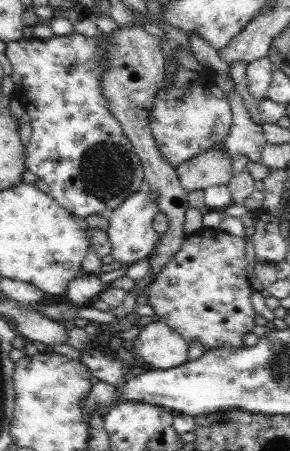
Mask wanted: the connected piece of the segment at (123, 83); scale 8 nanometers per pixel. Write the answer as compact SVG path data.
M136 22L131 26L117 26L110 33L101 32L100 35L92 38L97 43L95 65L99 67L99 78L97 79L99 79L101 95L111 114L115 115L115 119L119 121L123 134L133 145L135 154L143 165L144 179L140 188L154 192L157 195L159 213L169 217L169 230L161 236L153 254L148 258L151 266L149 272L153 276L147 286L149 288L157 282L163 268L181 250L187 238L183 234L184 216L187 208L190 207L187 190L181 186L176 170L165 159L161 159L161 153L155 147L155 139L149 131L149 119L147 119L149 113L147 112L153 108L153 96L163 84L165 58L158 37L147 33L141 24L136 24Z

